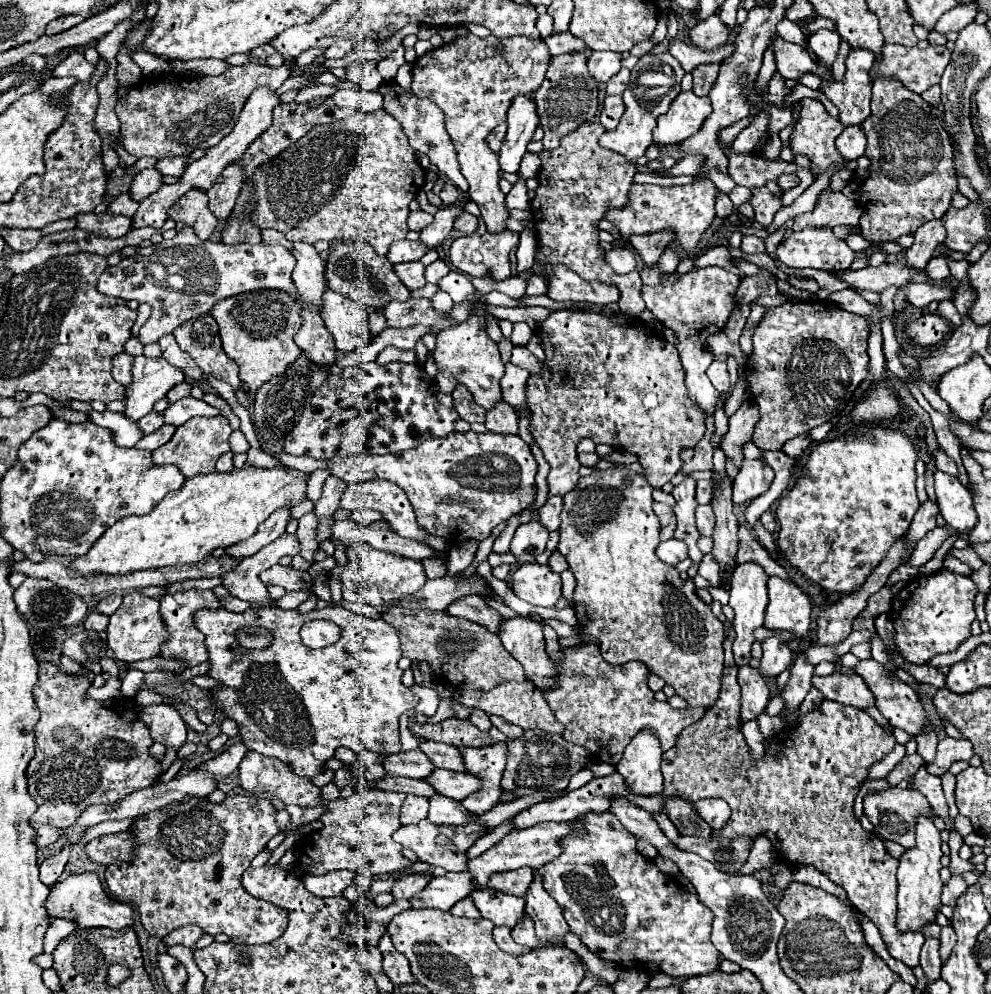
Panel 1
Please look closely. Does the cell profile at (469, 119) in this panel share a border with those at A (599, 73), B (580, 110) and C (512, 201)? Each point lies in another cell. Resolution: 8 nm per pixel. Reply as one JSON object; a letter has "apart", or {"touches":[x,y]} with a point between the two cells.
{"A":"apart","B":{"touches":[544,78]},"C":{"touches":[504,202]}}

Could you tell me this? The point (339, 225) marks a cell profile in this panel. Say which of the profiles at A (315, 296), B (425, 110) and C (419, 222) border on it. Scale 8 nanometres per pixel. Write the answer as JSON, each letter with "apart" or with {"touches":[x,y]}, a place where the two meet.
{"A":{"touches":[303,242]},"B":{"touches":[401,127]},"C":{"touches":[406,220]}}

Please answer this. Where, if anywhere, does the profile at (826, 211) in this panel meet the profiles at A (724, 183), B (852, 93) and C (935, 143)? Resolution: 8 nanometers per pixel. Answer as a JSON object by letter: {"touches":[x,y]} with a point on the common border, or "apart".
{"A":"apart","B":"apart","C":{"touches":[862,210]}}

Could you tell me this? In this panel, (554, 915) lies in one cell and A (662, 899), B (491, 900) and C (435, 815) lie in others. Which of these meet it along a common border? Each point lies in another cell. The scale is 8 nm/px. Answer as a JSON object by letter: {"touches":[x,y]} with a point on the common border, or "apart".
{"A":{"touches":[554,899]},"B":{"touches":[524,906]},"C":"apart"}

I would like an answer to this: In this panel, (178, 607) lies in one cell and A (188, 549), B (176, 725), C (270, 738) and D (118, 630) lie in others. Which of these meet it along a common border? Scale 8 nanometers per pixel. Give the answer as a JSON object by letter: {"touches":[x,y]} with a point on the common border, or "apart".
{"A":"apart","B":"apart","C":{"touches":[201,631]},"D":{"touches":[163,626]}}

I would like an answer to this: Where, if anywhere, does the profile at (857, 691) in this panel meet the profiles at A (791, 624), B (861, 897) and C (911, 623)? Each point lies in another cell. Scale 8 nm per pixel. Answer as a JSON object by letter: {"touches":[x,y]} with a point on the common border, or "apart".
{"A":"apart","B":{"touches":[843,704]},"C":"apart"}

